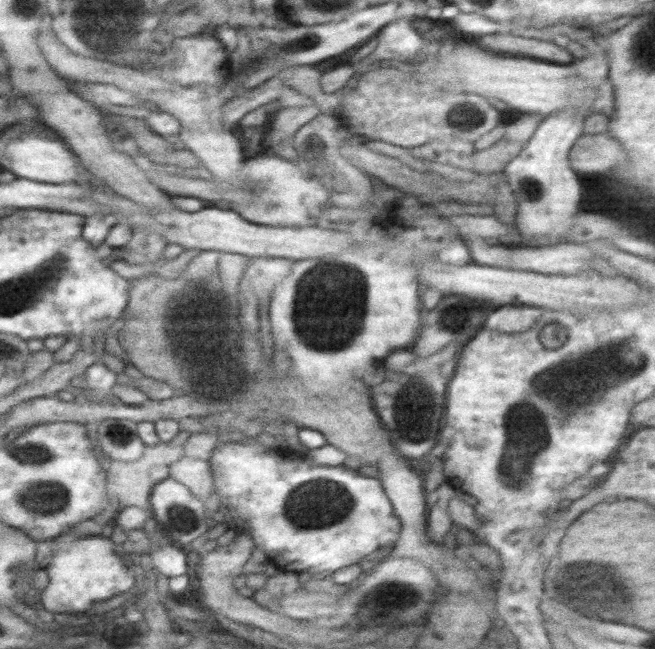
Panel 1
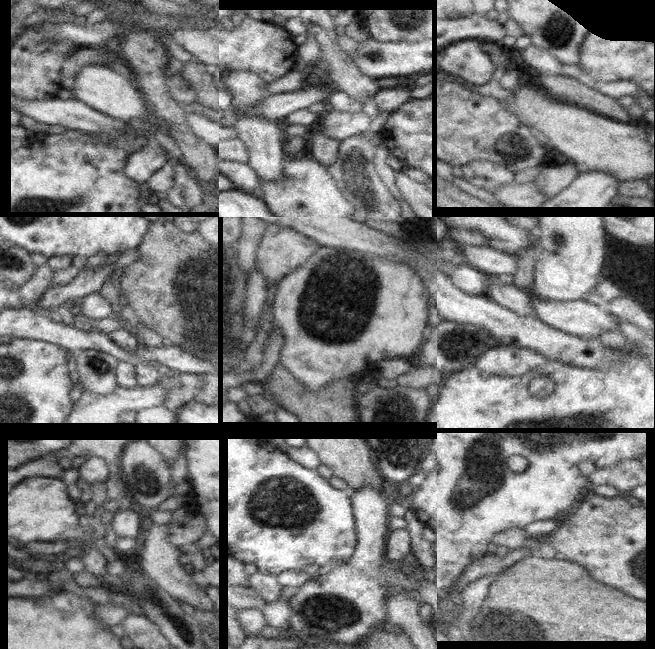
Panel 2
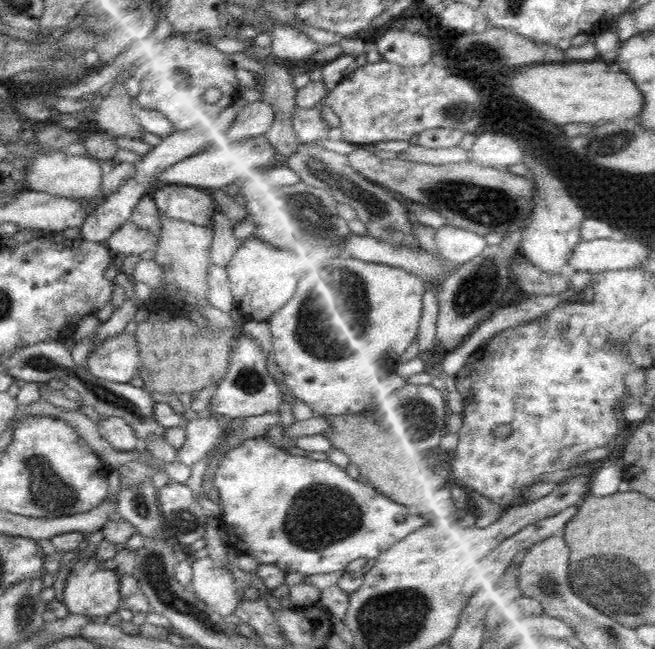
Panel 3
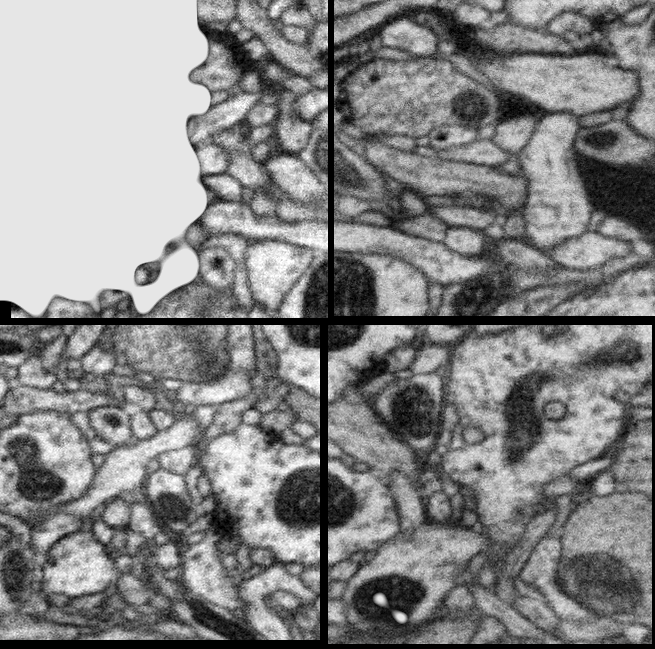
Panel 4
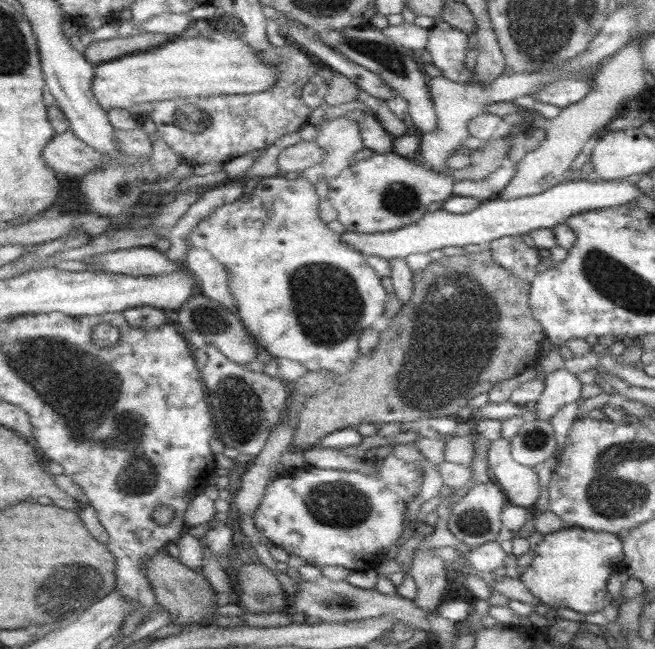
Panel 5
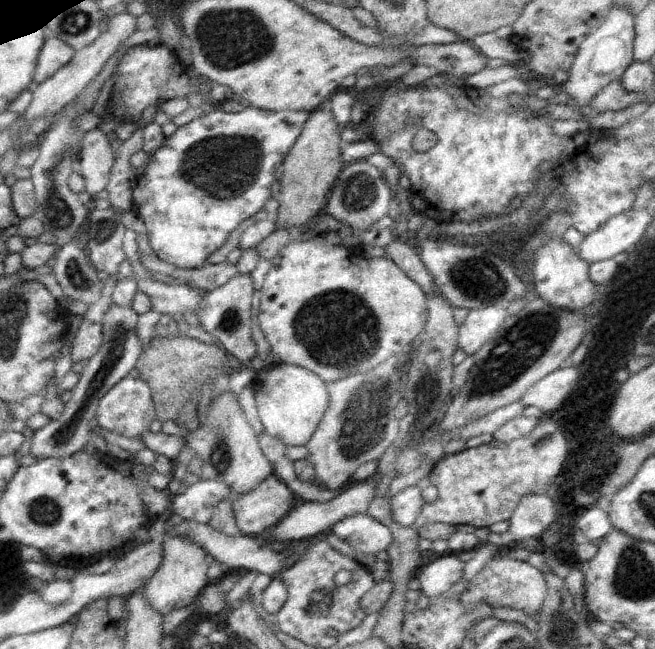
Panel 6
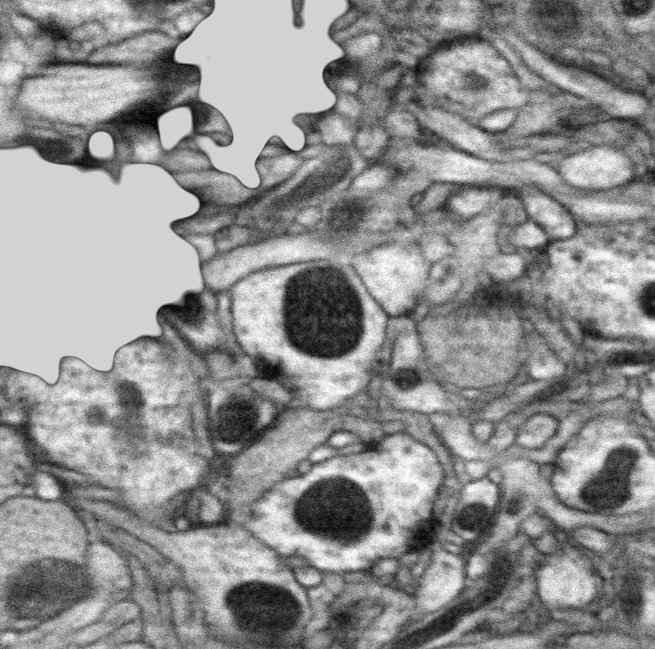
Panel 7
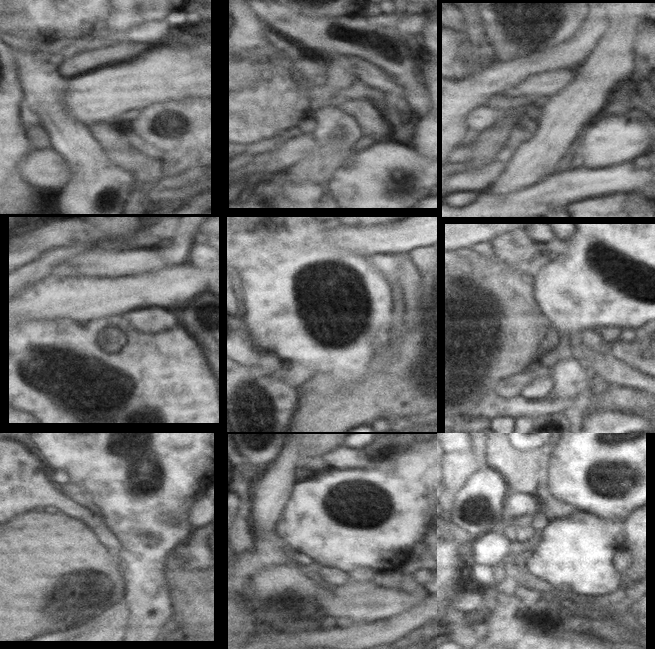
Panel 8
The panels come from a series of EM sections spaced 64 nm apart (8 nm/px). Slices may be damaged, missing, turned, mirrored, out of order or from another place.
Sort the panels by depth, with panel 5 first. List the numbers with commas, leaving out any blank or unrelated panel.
5, 8, 1, 2, 4, 7, 3, 6

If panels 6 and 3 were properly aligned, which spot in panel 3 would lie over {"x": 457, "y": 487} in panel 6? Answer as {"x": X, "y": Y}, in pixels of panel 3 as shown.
{"x": 357, "y": 114}

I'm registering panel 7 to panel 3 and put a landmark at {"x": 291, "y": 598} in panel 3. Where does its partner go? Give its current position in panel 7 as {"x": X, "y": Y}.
{"x": 366, "y": 594}

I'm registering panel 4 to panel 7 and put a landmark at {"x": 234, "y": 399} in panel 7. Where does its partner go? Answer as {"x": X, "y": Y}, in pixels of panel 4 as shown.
{"x": 417, "y": 394}

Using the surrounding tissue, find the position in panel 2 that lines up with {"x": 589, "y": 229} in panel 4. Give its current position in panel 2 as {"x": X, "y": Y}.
{"x": 595, "y": 300}

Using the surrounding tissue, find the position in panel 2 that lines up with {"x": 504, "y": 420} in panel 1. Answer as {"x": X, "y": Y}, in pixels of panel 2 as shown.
{"x": 464, "y": 453}

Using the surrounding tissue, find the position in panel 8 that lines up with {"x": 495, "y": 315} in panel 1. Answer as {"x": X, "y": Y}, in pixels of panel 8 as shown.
{"x": 167, "y": 315}

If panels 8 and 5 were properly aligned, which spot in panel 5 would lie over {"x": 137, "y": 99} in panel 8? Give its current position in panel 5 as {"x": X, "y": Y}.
{"x": 159, "y": 90}

